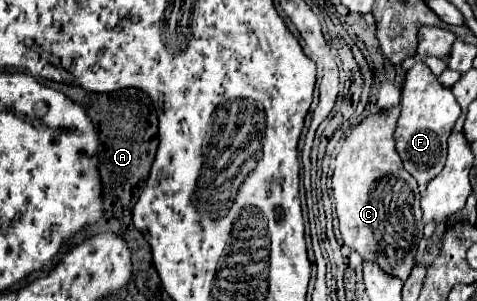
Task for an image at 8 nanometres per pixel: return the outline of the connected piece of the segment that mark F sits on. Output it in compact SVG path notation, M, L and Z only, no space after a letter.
M415 63L405 77L405 85L401 93L401 115L395 129L395 141L397 141L397 153L401 155L403 167L417 179L419 189L423 189L445 167L447 139L459 115L461 115L461 105L457 103L453 89L445 87L425 63Z

